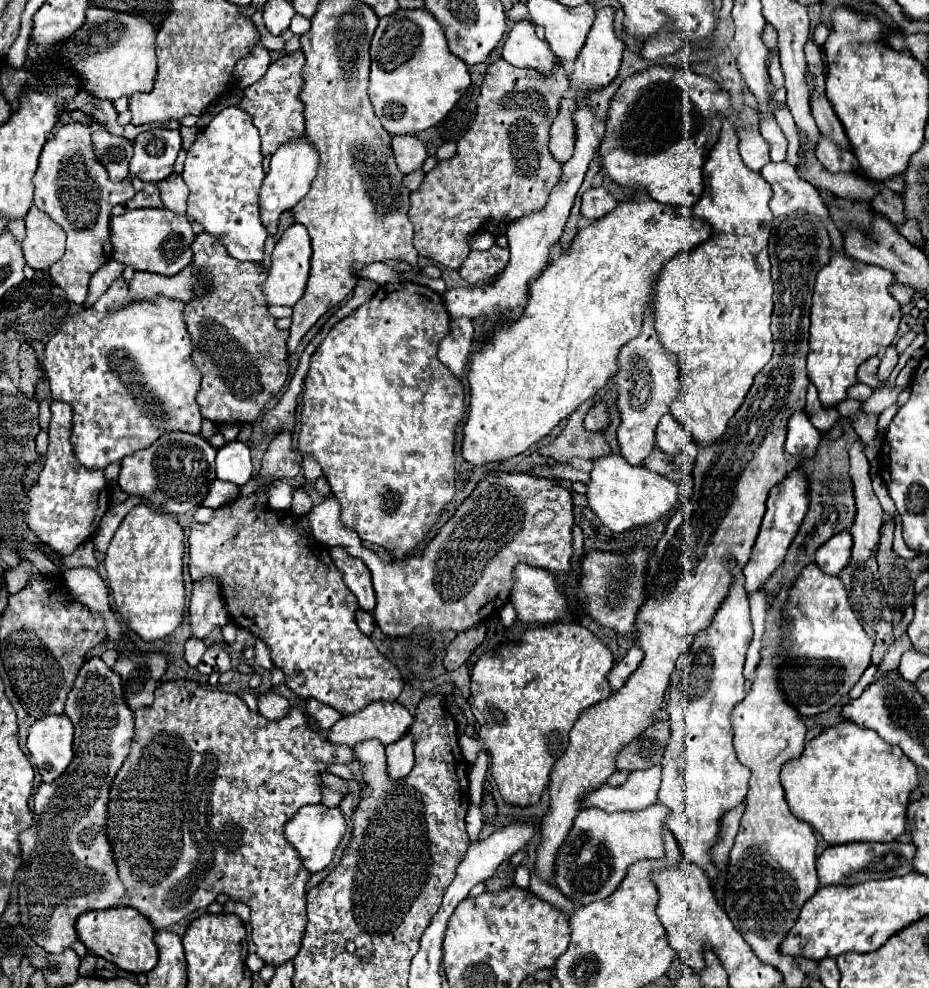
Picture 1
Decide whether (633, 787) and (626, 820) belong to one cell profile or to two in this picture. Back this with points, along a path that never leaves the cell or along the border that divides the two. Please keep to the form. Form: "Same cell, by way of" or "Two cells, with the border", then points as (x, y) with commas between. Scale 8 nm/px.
Two cells, with the border (580, 812), (593, 807), (603, 809), (603, 811), (608, 811), (609, 813), (640, 811), (658, 802)

